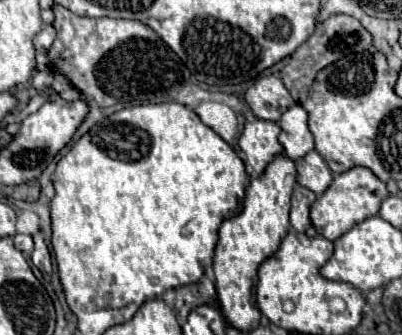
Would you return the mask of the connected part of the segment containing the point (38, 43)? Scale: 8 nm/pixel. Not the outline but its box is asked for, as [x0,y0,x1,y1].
[33,24,55,52]

